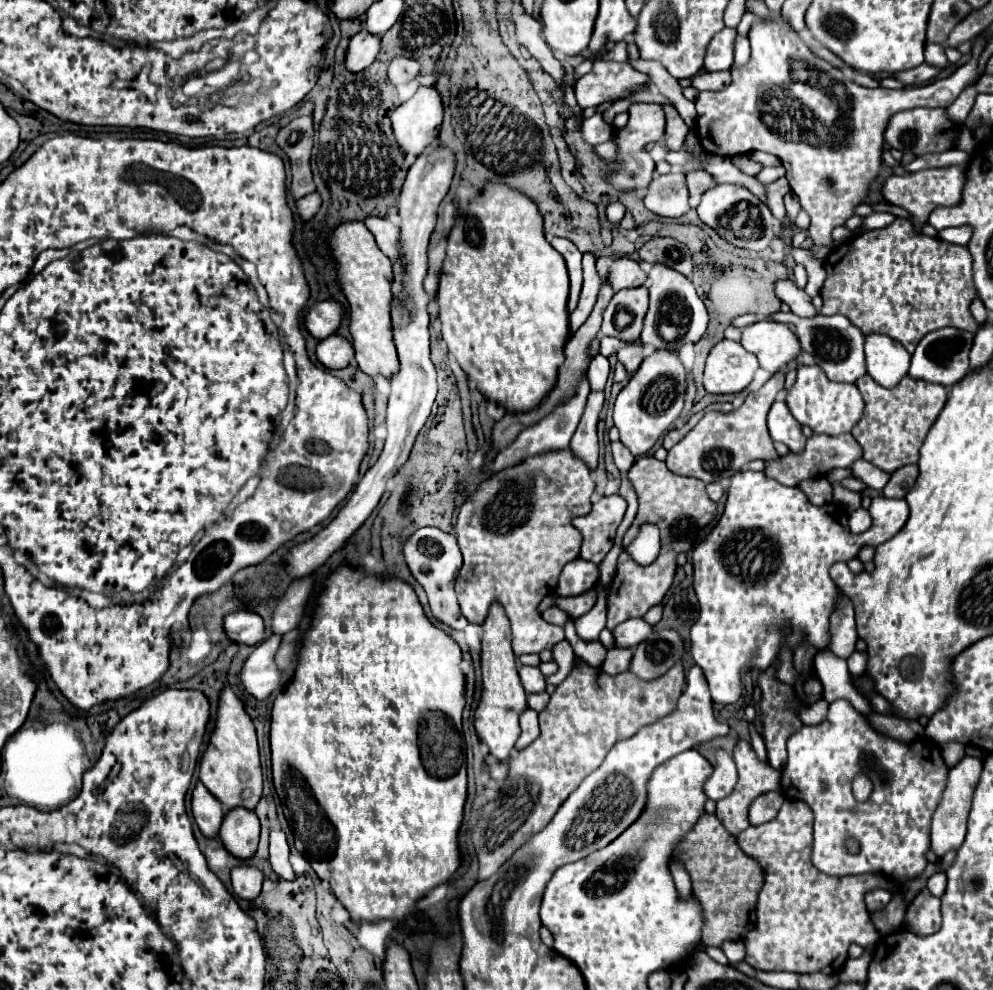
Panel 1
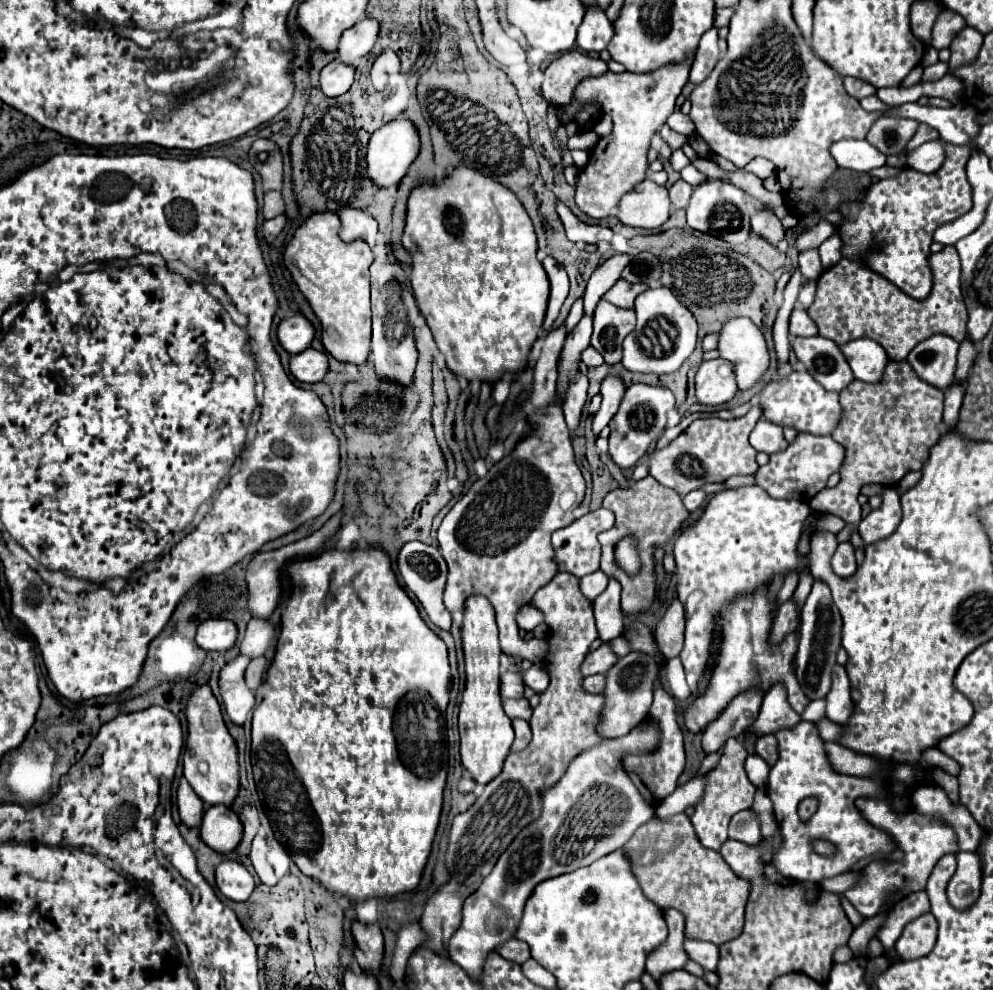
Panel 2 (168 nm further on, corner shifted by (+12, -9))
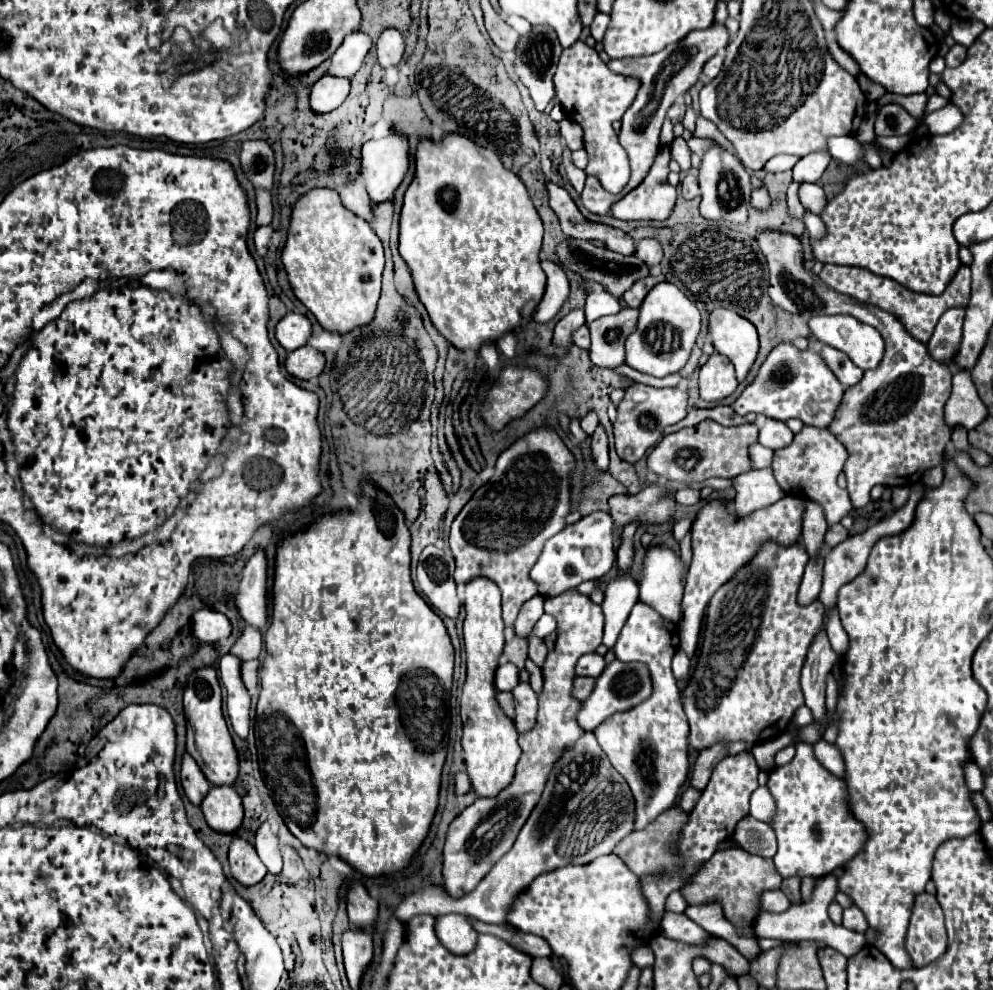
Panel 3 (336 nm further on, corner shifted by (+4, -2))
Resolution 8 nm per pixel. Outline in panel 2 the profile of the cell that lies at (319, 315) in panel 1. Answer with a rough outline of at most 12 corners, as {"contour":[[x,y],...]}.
{"contour":[[304,315],[278,325],[276,337],[290,355],[302,353],[314,339]]}

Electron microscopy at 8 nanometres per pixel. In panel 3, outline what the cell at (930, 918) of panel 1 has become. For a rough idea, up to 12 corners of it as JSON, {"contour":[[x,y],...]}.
{"contour":[[918,894],[906,950],[914,966],[926,966],[946,950],[938,900]]}

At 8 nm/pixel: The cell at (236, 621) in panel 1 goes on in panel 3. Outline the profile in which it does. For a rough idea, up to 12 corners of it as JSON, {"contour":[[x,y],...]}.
{"contour":[[216,610],[192,616],[192,634],[216,644],[232,632],[230,620]]}

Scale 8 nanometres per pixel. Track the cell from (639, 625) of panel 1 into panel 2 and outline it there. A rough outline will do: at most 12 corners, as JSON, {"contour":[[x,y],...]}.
{"contour":[[602,643],[582,661],[582,675],[604,675],[616,655]]}

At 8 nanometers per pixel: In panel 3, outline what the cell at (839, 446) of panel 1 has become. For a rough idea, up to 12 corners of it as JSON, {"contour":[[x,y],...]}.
{"contour":[[804,426],[774,452],[774,478],[820,504],[828,526],[850,514],[836,484],[848,452],[828,428]]}

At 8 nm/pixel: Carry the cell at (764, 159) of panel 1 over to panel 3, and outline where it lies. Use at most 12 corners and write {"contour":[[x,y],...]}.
{"contour":[[774,156],[764,164],[764,172],[792,170],[796,156]]}

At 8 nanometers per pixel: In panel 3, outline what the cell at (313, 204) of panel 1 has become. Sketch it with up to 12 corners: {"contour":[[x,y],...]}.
{"contour":[[270,224],[256,228],[254,244],[260,256],[268,252],[274,228]]}

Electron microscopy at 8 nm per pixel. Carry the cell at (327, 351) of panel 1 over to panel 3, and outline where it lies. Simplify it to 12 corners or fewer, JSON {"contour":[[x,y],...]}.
{"contour":[[312,346],[288,354],[286,370],[312,380],[324,370],[326,358]]}

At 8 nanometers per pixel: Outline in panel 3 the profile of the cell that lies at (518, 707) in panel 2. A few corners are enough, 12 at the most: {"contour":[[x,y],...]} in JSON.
{"contour":[[498,692],[500,706],[506,716],[516,716],[512,692]]}

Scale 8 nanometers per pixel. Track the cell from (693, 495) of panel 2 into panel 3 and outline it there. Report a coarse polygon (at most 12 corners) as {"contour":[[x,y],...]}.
{"contour":[[682,488],[676,502],[684,506],[700,502],[700,490]]}

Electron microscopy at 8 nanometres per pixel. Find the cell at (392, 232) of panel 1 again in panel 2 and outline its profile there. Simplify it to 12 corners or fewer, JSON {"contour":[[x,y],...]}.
{"contour":[[354,207],[338,209],[342,241],[376,243],[378,223]]}

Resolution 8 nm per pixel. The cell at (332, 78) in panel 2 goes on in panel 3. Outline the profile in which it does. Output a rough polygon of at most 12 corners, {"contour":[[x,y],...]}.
{"contour":[[326,74],[314,84],[310,106],[330,112],[346,100],[348,78]]}

